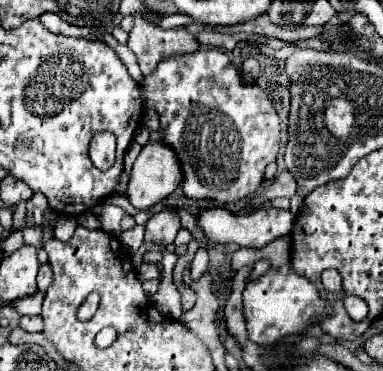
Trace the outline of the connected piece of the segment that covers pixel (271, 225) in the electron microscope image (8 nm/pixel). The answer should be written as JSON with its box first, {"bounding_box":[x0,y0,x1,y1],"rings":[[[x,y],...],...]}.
{"bounding_box":[196,207,294,247],"rings":[[[208,207],[208,209],[200,209],[196,215],[196,225],[202,229],[202,233],[206,235],[206,239],[214,245],[226,245],[226,243],[236,243],[242,247],[264,247],[270,241],[274,241],[276,237],[288,235],[294,223],[294,215],[292,211],[284,211],[284,209],[274,209],[274,207],[260,207],[250,215],[236,215],[230,213],[224,207]]]}

